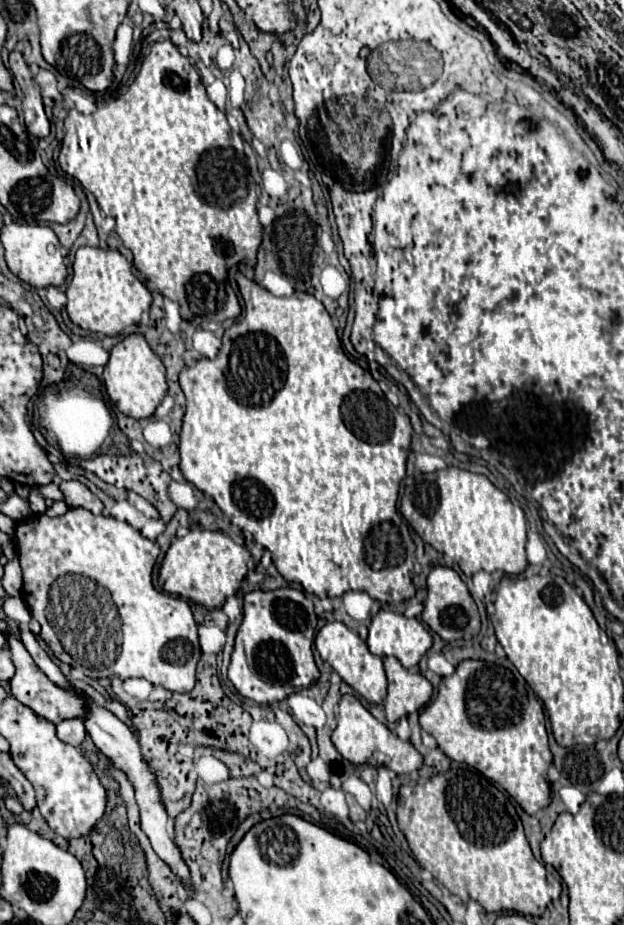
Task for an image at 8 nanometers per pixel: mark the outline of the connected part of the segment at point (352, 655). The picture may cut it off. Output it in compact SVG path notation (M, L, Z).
M330 622L326 624L318 634L316 634L316 650L322 656L324 662L328 662L338 674L340 678L352 686L360 696L364 696L372 706L382 704L382 700L386 698L386 674L384 674L384 666L382 666L382 658L374 656L366 642L352 632L350 628L346 628L342 622Z

